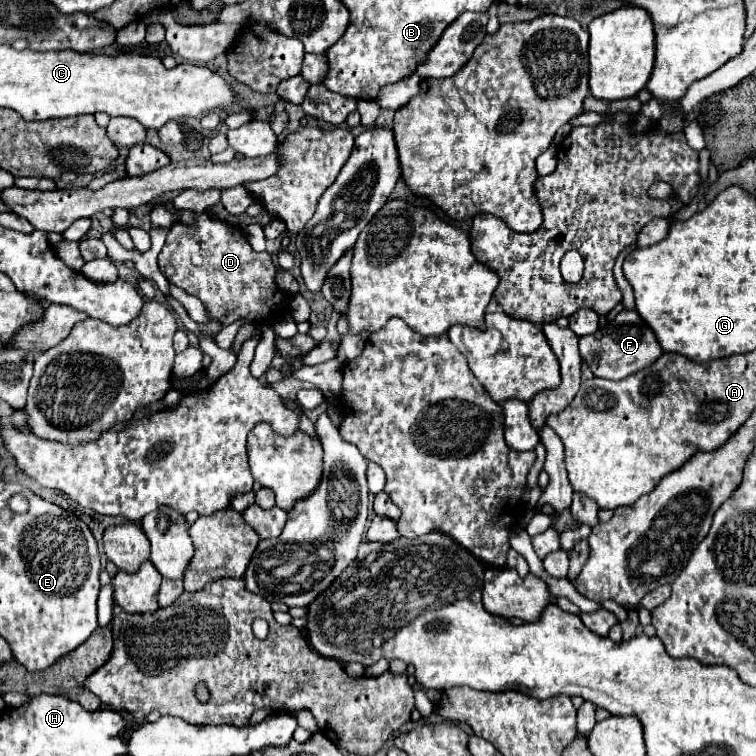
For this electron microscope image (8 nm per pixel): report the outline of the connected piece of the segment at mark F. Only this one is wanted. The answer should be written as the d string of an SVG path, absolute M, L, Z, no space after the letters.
M621 311L617 313L615 319L607 321L607 325L601 325L595 333L579 337L579 351L595 377L613 379L613 381L625 379L627 375L633 375L649 367L663 353L655 335L635 311Z

